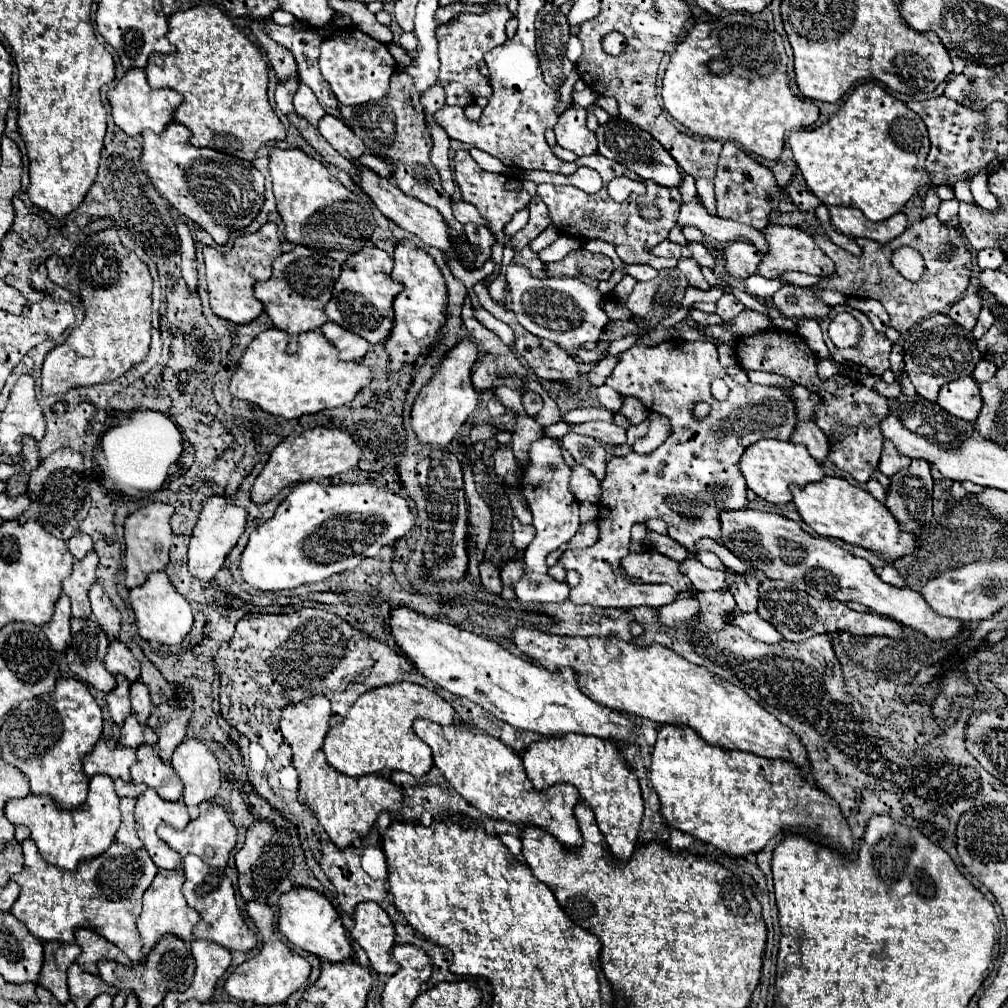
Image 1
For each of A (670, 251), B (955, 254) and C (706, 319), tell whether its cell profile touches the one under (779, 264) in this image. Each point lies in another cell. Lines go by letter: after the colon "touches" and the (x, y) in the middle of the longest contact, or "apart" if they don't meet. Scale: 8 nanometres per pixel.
A: apart
B: touches (827, 254)
C: apart

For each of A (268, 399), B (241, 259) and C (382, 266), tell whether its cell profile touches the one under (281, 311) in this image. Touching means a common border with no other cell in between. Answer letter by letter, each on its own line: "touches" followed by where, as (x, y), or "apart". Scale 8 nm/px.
A: touches (286, 335)
B: touches (263, 280)
C: touches (331, 293)

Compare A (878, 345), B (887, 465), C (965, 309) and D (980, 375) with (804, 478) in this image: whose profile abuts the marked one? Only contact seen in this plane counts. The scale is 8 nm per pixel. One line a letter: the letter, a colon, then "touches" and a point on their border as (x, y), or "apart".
A: apart
B: apart
C: apart
D: apart

